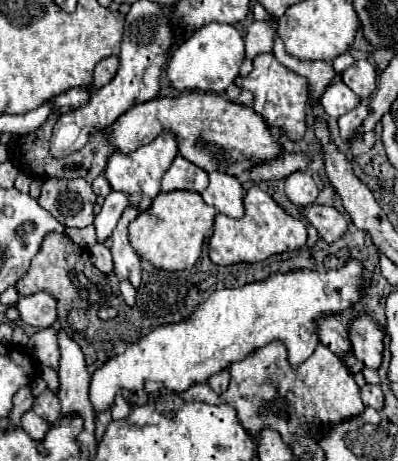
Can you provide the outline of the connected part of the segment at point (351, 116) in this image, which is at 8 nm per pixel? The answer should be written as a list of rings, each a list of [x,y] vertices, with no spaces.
[[[361,103],[361,105],[357,105],[355,109],[351,109],[351,111],[347,111],[345,115],[339,117],[339,129],[341,129],[341,137],[343,137],[345,141],[349,141],[349,139],[353,137],[355,129],[363,123],[363,119],[367,117],[367,113],[369,113],[369,109]]]

